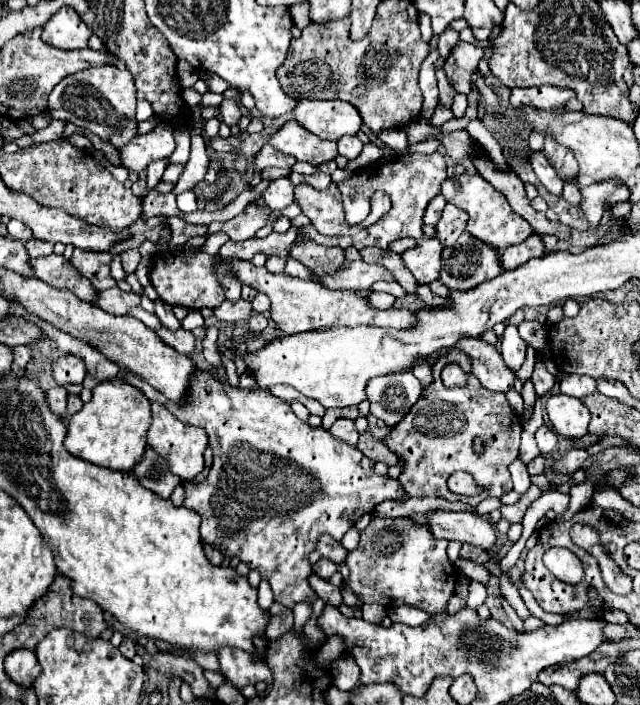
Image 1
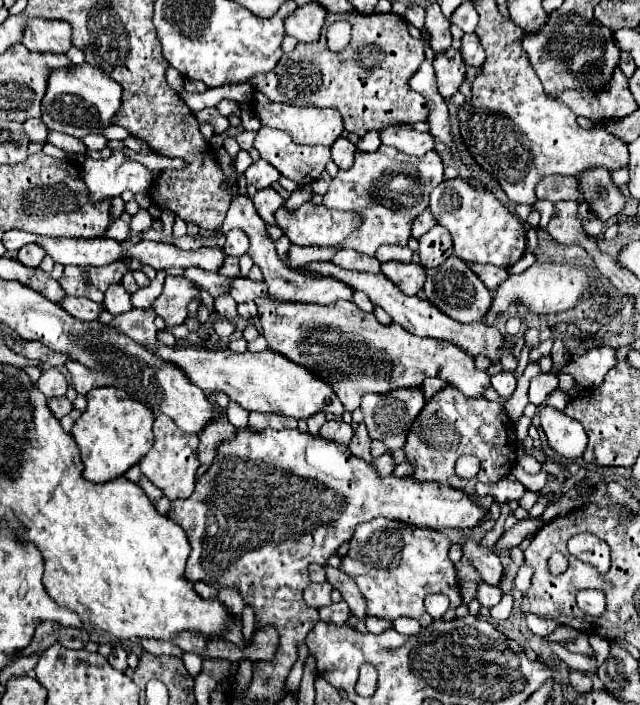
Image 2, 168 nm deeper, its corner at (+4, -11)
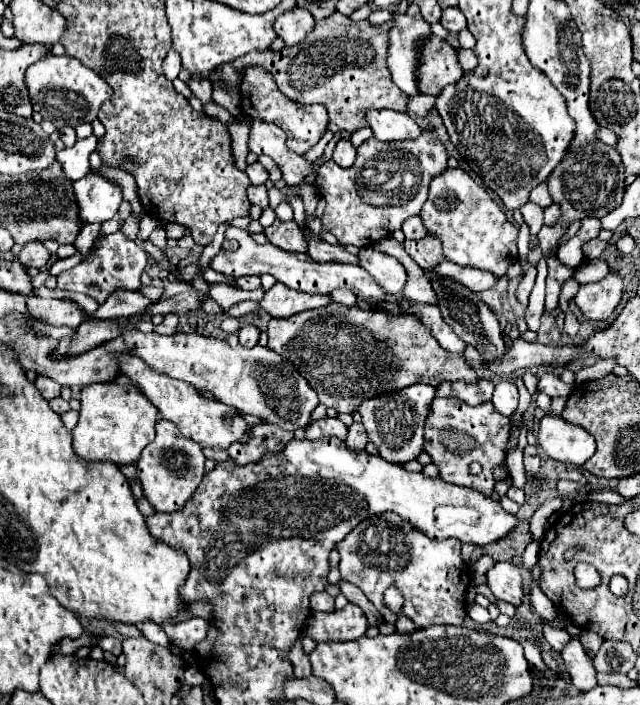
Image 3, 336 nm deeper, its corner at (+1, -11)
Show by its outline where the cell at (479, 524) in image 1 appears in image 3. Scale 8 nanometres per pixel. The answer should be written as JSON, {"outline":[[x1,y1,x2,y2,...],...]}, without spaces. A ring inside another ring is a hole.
{"outline":[[497,561,487,571,487,585,491,593,511,605,519,605,523,597,521,569,509,561]]}

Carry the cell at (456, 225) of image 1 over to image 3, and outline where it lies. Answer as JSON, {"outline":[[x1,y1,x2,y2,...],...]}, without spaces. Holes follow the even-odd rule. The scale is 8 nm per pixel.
{"outline":[[427,235,421,241,405,241,403,247,415,259,415,263,425,271,437,267,445,259,441,239,437,235]]}

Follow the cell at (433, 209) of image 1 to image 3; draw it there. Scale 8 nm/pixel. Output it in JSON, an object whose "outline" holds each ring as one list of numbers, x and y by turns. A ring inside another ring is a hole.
{"outline":[[415,215,415,217,409,217,409,219,403,223,403,233,405,233,407,239,423,239,423,237,427,235,427,229,425,229,421,217]]}

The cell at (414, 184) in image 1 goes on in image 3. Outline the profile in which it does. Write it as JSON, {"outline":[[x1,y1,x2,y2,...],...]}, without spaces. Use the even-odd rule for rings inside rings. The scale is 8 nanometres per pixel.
{"outline":[[425,129,421,133,421,139,413,143,381,143,377,139,369,139,361,147,357,147,357,159,349,169,339,167,335,161,327,161,319,167,315,187,327,201,323,213,323,229,333,233,341,245,369,247,400,230,407,217,421,213,421,207,427,201,429,183,445,169,447,169,447,151,439,141,439,137,429,129]]}

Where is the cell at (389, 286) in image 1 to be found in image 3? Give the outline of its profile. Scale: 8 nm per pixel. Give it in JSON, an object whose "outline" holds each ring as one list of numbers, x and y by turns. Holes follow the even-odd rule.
{"outline":[[333,291,331,295,333,295,333,301,335,303,347,305,347,307,357,305,357,295,353,295,353,291]]}

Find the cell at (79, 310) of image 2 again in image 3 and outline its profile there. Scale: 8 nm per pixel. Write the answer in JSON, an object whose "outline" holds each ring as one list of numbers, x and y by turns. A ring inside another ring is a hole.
{"outline":[[29,297,29,311,33,315,41,315,45,323,49,325,65,325,69,329,77,329,79,323,83,323,83,309,75,301,63,301,63,299,43,299,43,297]]}

